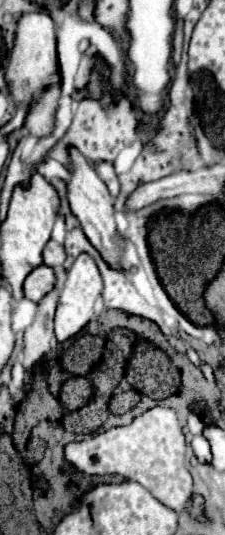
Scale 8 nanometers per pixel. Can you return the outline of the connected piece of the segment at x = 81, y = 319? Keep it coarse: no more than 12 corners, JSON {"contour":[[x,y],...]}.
{"contour":[[81,254],[55,314],[57,342],[93,318],[103,290],[91,256]]}

